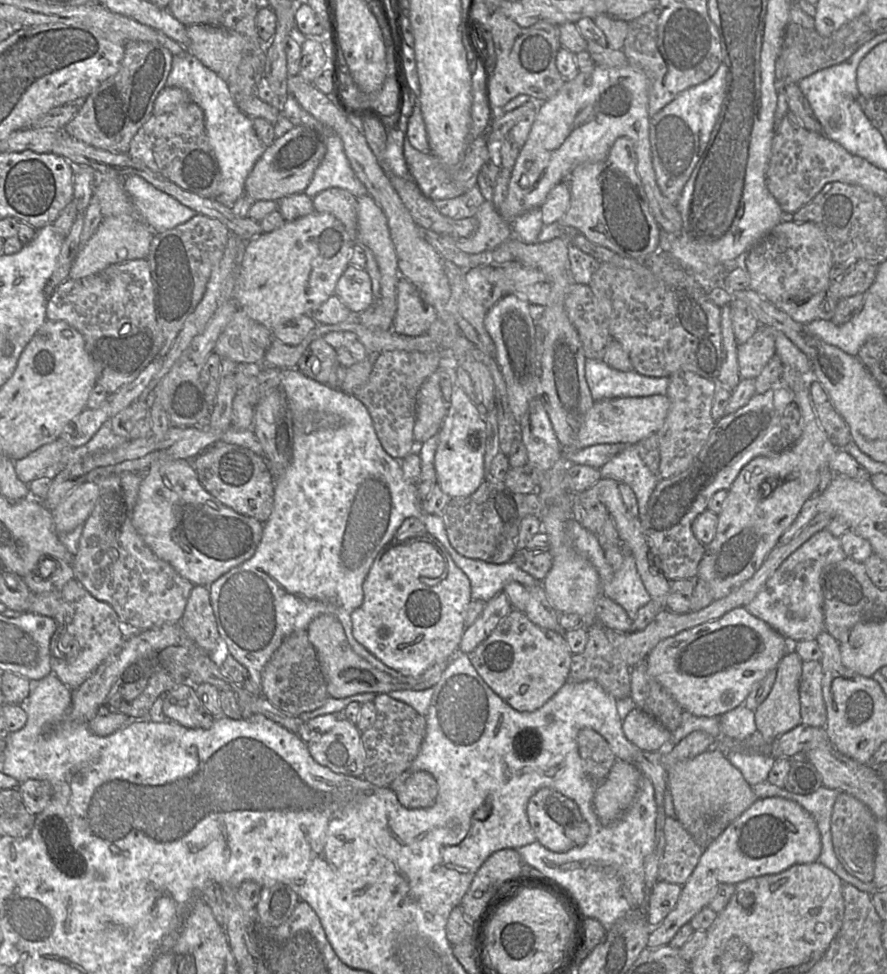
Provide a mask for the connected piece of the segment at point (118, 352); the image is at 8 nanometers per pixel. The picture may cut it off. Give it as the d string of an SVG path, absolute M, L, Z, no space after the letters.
M147 259L130 260L118 264L113 264L104 270L91 276L81 279L68 278L65 282L59 285L54 294L49 298L46 310L46 316L51 321L64 321L77 329L84 337L85 349L95 368L96 385L102 386L109 394L117 392L120 388L135 380L139 374L157 358L163 344L163 335L160 326L157 322L155 304L154 304L154 289L150 266Z

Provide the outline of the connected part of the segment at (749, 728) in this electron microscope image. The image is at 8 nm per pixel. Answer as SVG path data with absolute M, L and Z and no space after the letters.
M745 703L720 717L698 717L684 711L679 727L672 732L671 745L678 744L694 731L704 731L716 738L743 740L757 732L754 715Z

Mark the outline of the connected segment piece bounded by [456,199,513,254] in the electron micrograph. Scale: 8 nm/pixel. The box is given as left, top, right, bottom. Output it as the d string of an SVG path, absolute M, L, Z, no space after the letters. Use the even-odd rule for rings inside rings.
M484 201L475 215L478 222L476 231L465 239L456 239L456 246L459 250L469 254L478 254L484 251L492 251L513 236L510 223L506 222L492 205L490 201Z

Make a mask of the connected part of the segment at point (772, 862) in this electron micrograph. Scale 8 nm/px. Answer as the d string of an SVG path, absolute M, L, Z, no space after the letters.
M781 797L758 799L736 820L729 824L722 833L703 849L687 882L682 886L679 899L672 911L652 931L647 947L655 948L668 945L678 930L707 907L721 884L736 885L750 878L780 873L791 866L817 862L821 853L821 837L813 817L799 804Z

